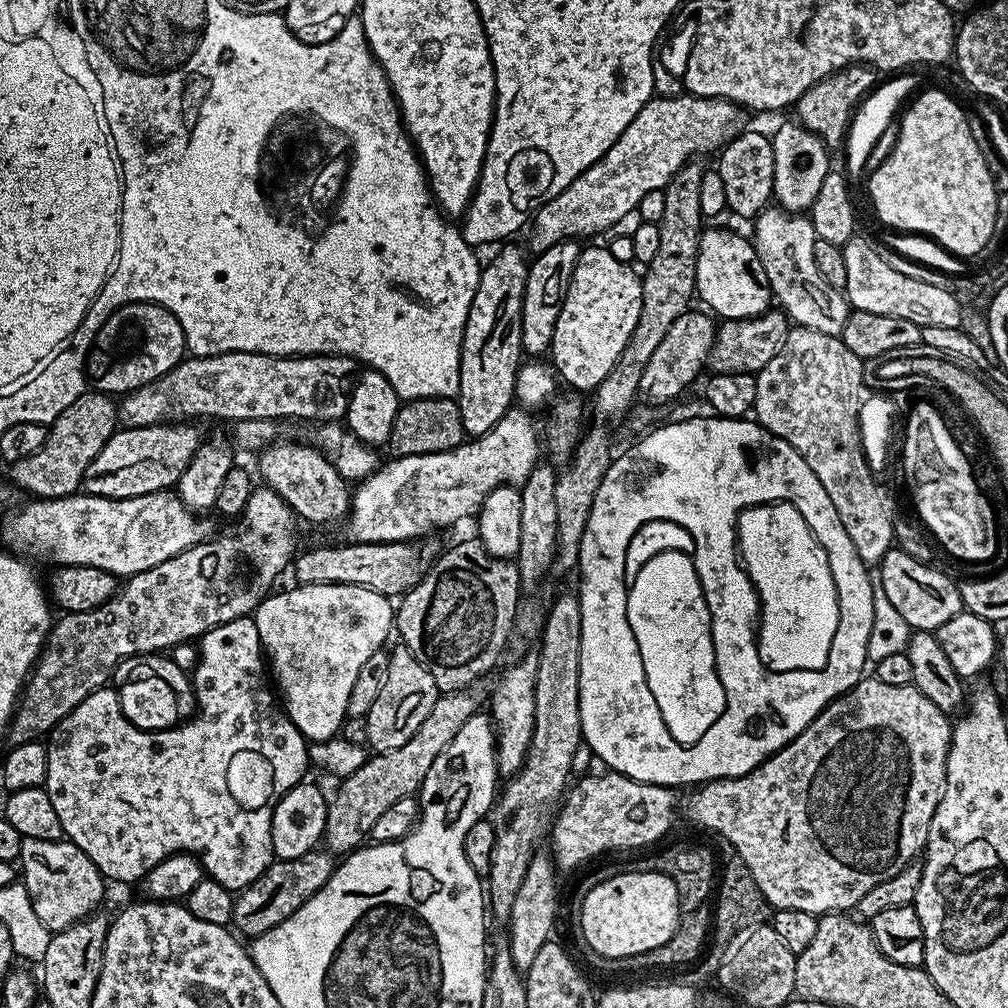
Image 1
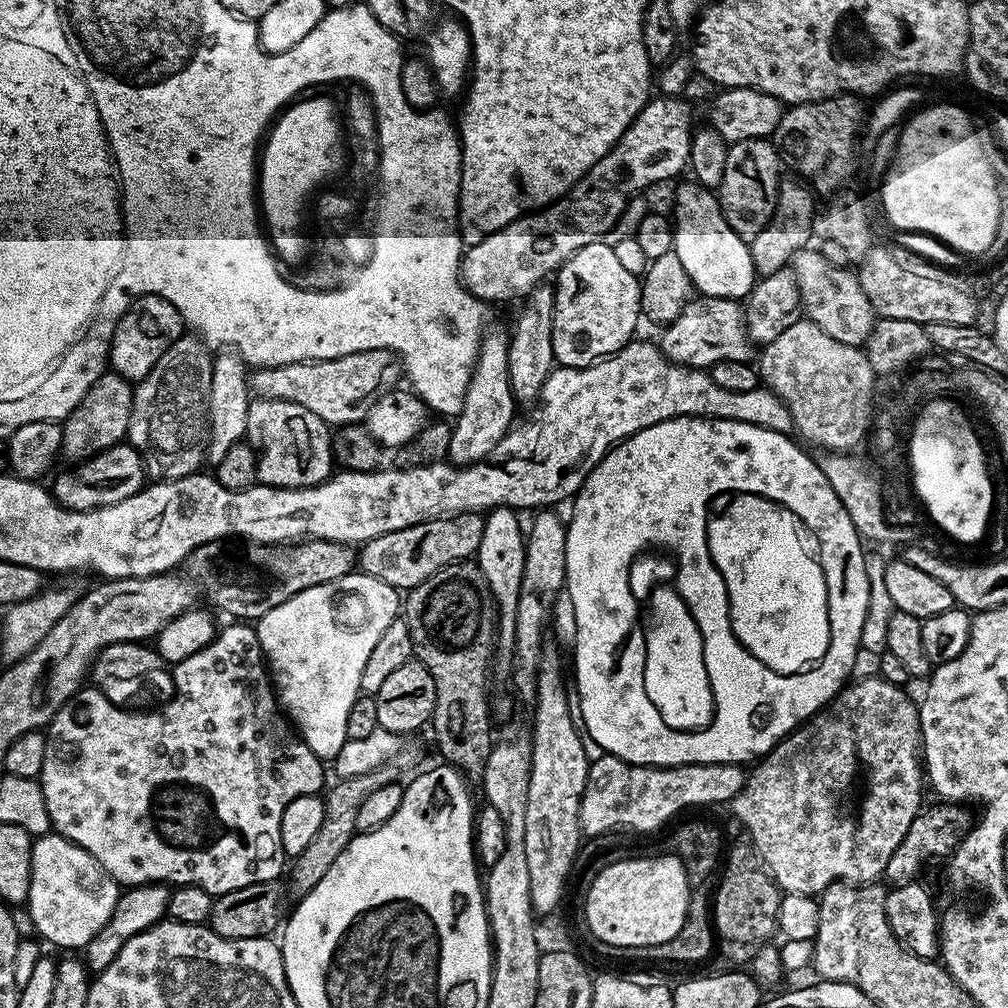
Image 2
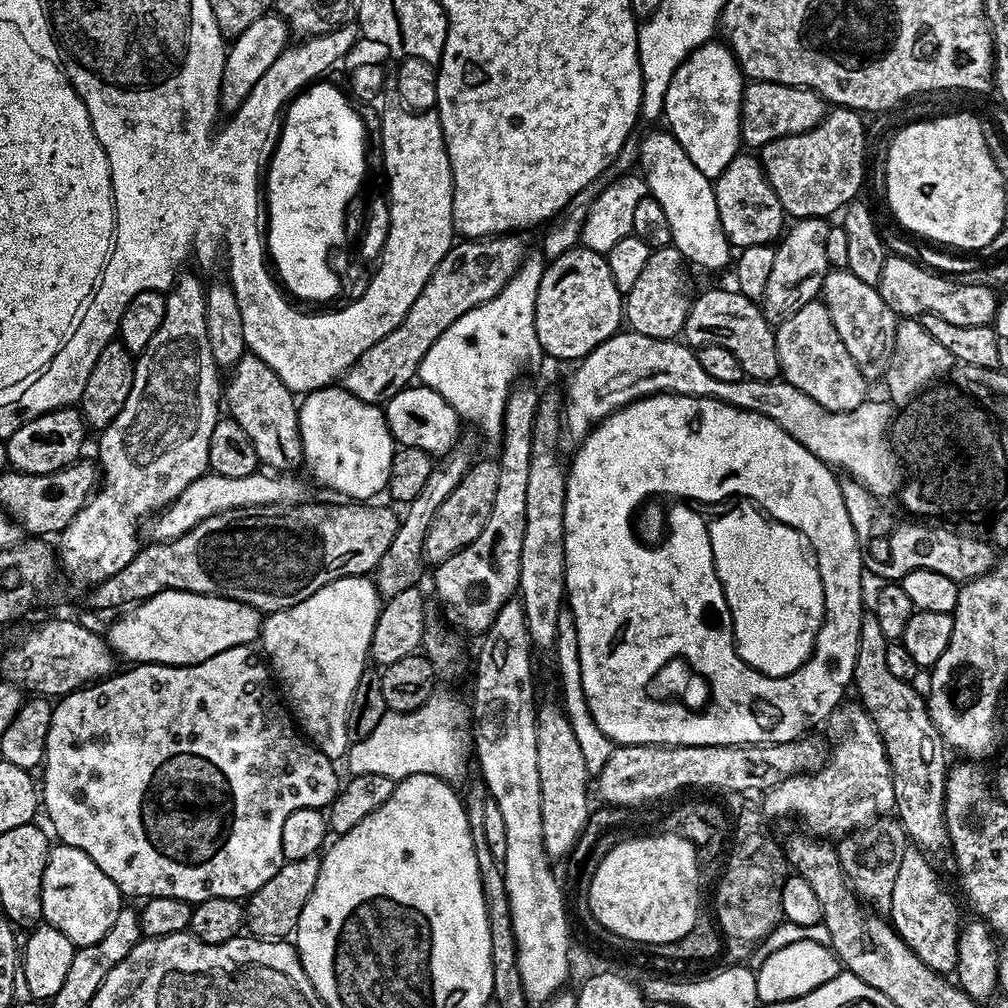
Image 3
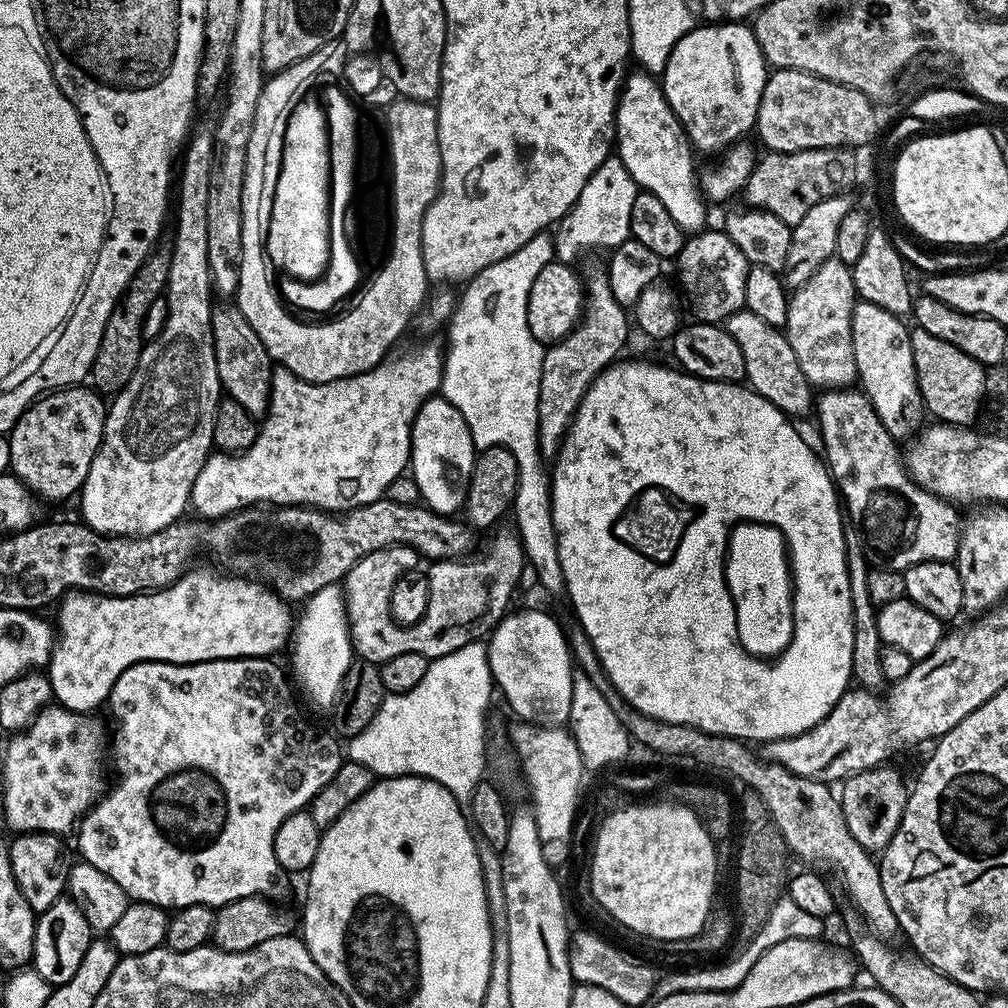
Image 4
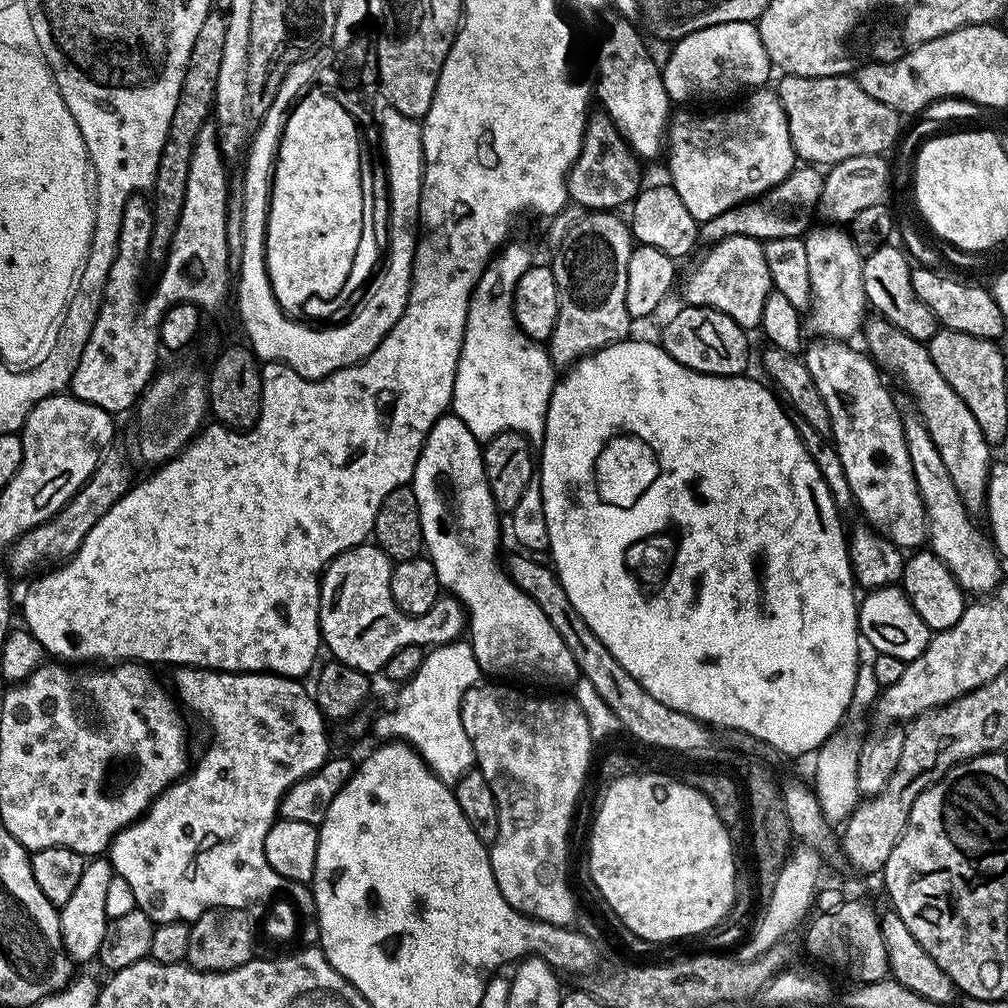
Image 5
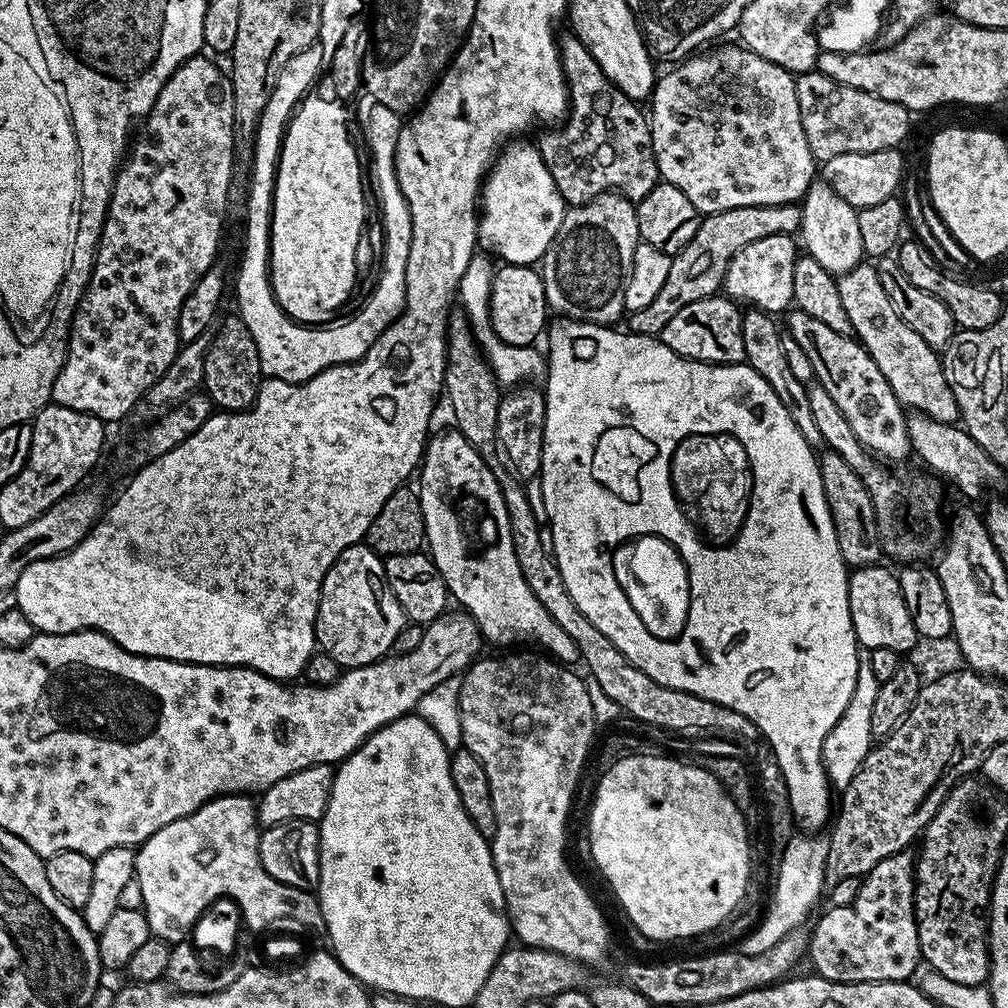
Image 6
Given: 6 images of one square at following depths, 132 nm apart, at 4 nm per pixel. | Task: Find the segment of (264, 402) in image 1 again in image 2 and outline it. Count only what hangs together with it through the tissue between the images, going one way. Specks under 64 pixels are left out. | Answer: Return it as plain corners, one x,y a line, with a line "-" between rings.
388,348
378,350
362,350
354,354
346,354
342,358
329,360
303,360
277,368
257,368
248,377
248,387
253,397
262,400
285,400
310,410
322,422
329,426
356,426
363,421
370,410
372,399
397,387
396,379
401,379
402,368
396,353

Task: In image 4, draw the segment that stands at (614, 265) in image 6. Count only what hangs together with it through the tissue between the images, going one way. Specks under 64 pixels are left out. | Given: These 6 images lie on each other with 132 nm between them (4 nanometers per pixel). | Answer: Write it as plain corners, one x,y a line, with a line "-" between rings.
592,254
587,258
581,259
578,264
578,275
580,283
584,286
584,310
580,320
576,323
575,328
569,336
564,336
557,340
545,351
542,358
542,382
538,386
538,446
541,457
554,458
560,452
560,443
563,442
568,428
572,425
572,420
576,416
578,406
586,394
586,390
596,377
604,369
609,368
612,364
617,363
620,351
625,351
627,334
630,329
630,316
626,311
625,305
620,304
614,298
614,290
610,290
608,281
608,265
603,259
599,260
599,255

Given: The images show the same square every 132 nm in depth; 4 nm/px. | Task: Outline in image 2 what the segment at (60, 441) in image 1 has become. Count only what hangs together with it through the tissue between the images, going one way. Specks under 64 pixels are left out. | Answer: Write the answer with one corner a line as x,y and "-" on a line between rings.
105,370
100,377
86,390
82,402
62,422
62,442
60,456
68,459
69,465
81,464
102,450
121,443
128,435
130,414
132,413
133,385
111,370

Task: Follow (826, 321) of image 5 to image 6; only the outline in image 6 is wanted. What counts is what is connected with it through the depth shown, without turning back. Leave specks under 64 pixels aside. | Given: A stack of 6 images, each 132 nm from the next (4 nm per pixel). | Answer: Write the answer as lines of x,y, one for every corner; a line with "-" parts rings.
813,182
808,186
800,210
799,239
807,255
813,256
828,272
843,274
854,270
865,259
862,237
858,230
858,211
839,197
825,182

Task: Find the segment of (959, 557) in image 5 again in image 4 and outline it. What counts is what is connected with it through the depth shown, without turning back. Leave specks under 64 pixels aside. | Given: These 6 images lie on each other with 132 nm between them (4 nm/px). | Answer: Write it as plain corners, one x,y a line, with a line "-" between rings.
860,300
852,311
852,345
859,387
872,408
878,414
882,426
897,441
903,442
908,435
919,433
926,420
924,401
920,399
912,333
901,317
882,310
870,302

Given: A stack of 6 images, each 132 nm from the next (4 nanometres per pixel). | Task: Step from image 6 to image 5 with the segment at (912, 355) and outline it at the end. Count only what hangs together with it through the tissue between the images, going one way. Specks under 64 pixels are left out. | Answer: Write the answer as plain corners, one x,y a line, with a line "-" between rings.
869,319
863,325
863,336
873,361
881,369
889,368
900,375
905,390
912,395
912,400
920,411
917,412
919,420
926,426
930,438
934,438
934,446
938,446
938,454
946,465
950,478
954,478
954,486
969,512
983,513
986,508
988,473
994,455
992,456
993,449
987,438
982,434
982,426
978,426
974,414
970,414
970,406
966,406
966,402
962,402
962,398
954,394
950,382
946,382
942,374
938,374
938,366
934,366
934,358
930,358
927,347
921,341
910,338
910,334
895,328
889,320

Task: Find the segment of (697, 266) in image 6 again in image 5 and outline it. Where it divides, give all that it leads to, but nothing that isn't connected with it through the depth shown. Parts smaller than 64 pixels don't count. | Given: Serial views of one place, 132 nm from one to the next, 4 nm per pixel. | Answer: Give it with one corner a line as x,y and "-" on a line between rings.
798,166
782,182
778,182
769,192
760,197
734,206
718,218
703,221
698,228
701,241
715,242
727,236
749,236
758,241
777,240
778,238
803,237
809,231
816,204
822,196
825,173
816,166

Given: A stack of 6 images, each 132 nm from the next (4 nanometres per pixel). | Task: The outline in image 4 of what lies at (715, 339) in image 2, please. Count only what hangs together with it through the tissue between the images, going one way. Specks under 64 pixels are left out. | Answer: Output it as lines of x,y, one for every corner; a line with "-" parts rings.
747,310
729,316
726,327
730,338
738,342
738,350
742,350
747,387
778,406
778,410
782,410
789,418
804,416
813,411
814,385
806,378
806,374
802,374
802,366
798,366
798,358
794,350
790,350
790,342
781,329
770,326
770,322
762,322
758,314

